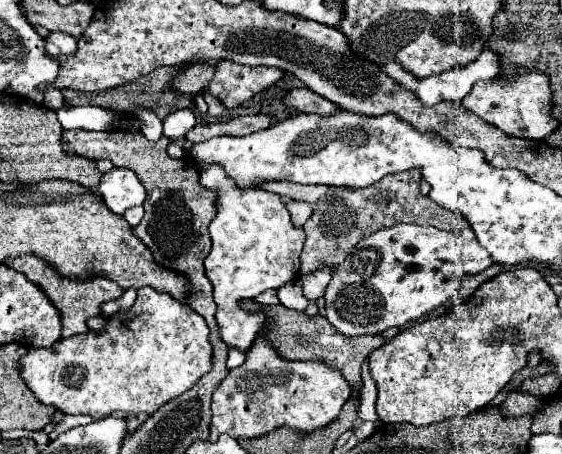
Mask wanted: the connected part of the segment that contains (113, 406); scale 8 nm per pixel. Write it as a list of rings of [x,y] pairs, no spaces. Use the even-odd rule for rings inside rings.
[[[142,287],[138,289],[134,307],[128,313],[112,315],[102,333],[88,331],[64,341],[56,341],[52,347],[32,349],[20,359],[18,371],[36,399],[40,399],[44,405],[54,405],[62,413],[84,413],[100,419],[116,411],[122,411],[124,415],[138,415],[146,411],[152,415],[160,405],[194,387],[194,383],[210,371],[210,357],[212,347],[204,317],[198,315],[190,305],[176,301],[166,293],[152,287]]]

